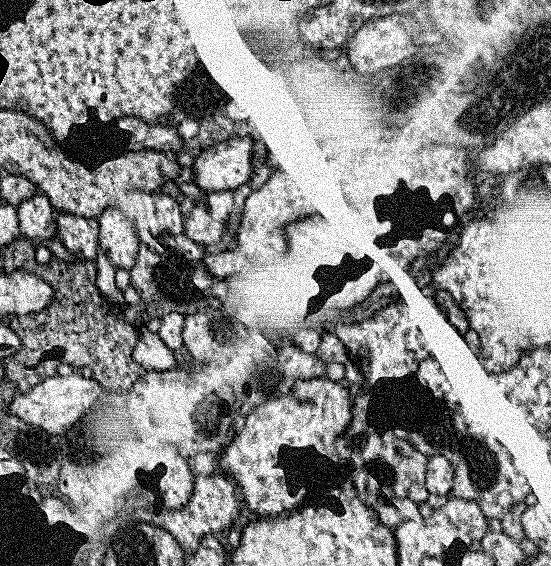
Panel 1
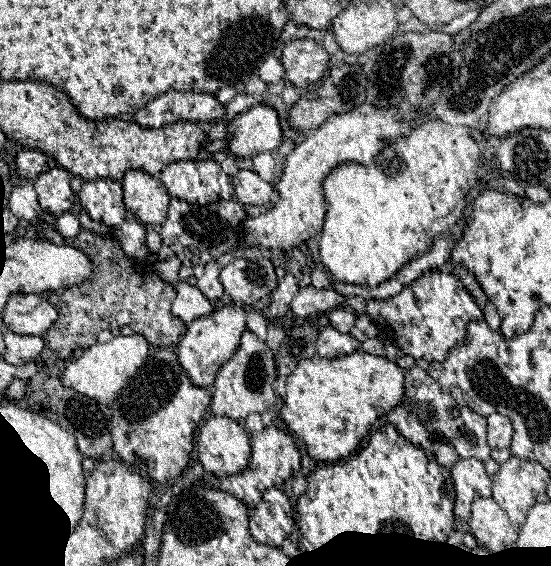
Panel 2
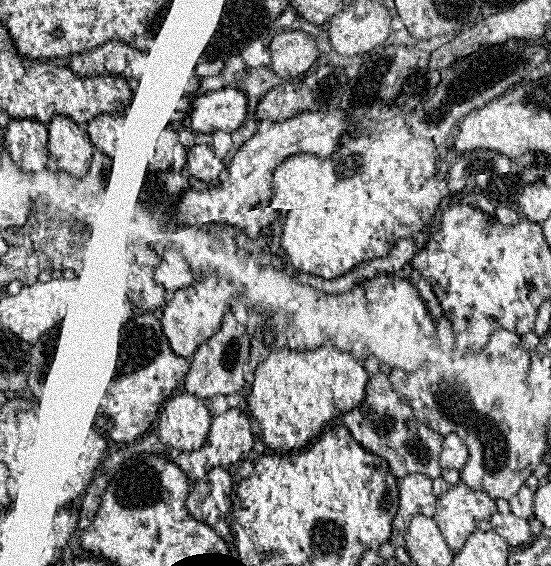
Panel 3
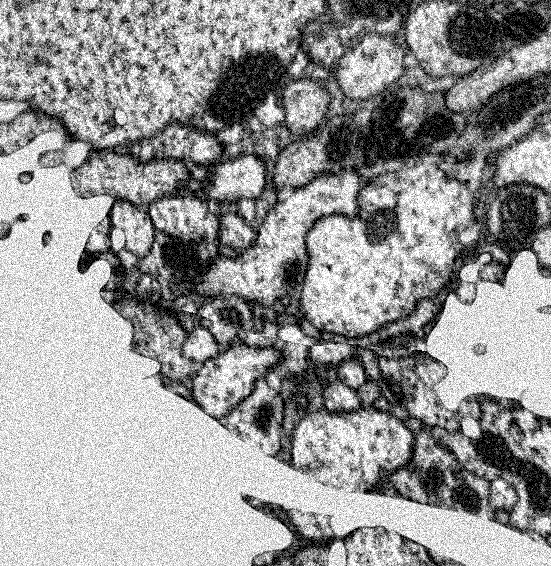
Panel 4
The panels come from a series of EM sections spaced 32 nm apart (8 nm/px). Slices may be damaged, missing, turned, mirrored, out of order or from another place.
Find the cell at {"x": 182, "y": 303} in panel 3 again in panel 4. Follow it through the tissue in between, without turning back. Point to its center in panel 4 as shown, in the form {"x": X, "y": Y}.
{"x": 226, "y": 380}

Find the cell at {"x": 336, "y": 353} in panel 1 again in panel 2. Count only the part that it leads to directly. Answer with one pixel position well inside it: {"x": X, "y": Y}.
{"x": 366, "y": 327}

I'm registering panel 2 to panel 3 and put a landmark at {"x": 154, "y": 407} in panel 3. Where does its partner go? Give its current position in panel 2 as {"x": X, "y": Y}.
{"x": 190, "y": 438}

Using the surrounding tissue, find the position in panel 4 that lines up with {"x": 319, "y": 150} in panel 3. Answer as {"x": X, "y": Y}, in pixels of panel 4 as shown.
{"x": 345, "y": 212}

